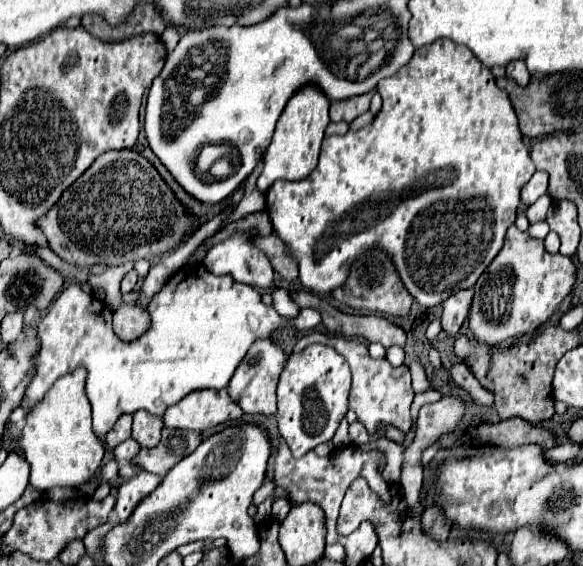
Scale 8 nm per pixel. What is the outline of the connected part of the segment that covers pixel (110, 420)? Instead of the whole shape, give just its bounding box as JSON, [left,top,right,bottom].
[26,263,320,439]

